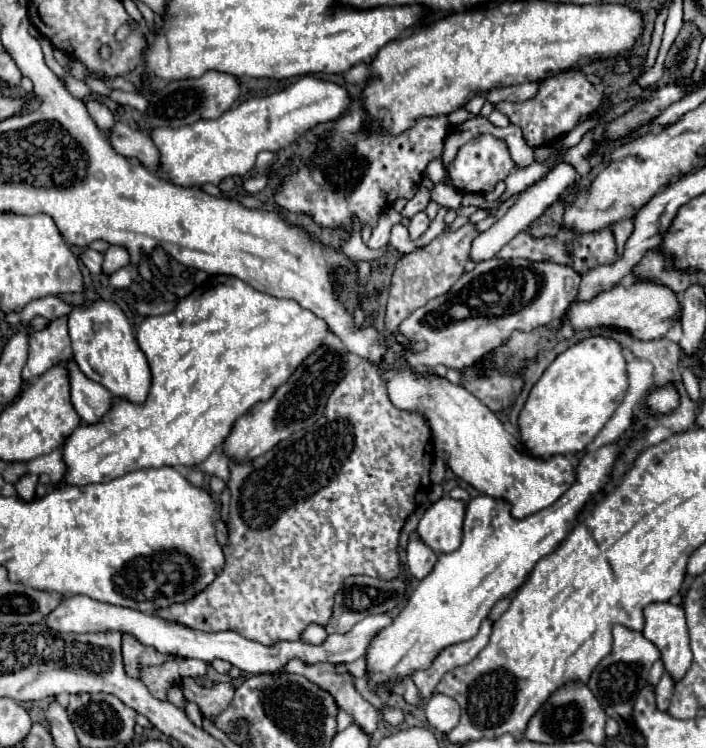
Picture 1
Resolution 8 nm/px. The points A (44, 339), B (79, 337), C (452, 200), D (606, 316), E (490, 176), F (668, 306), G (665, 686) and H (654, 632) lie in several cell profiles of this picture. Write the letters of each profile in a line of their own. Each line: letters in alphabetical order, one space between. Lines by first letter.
A
B
C
D F
E
G
H

